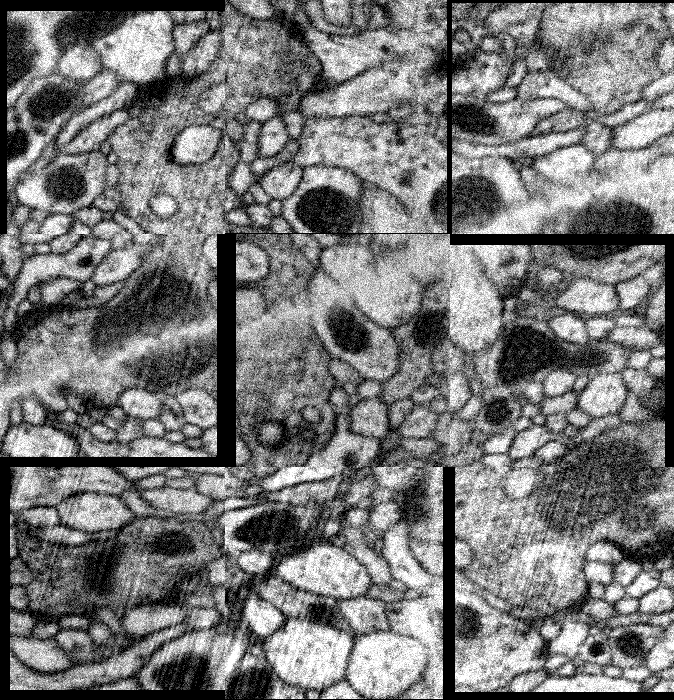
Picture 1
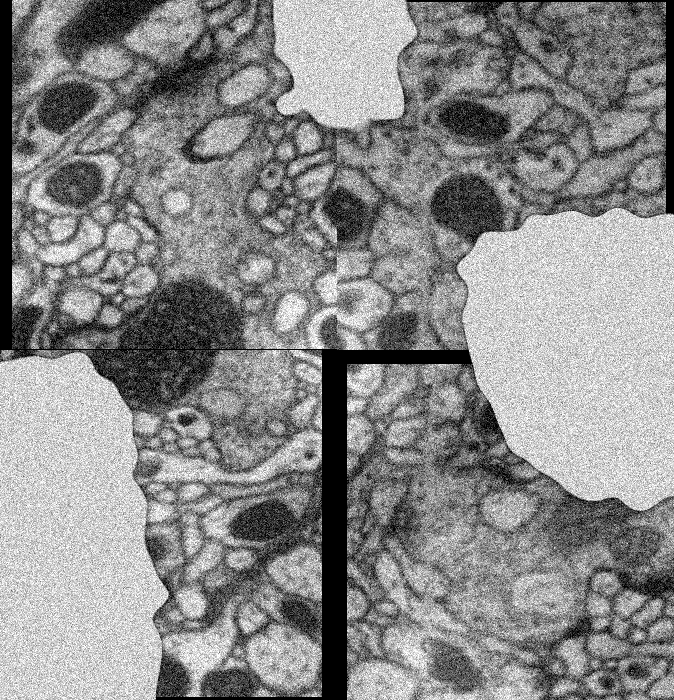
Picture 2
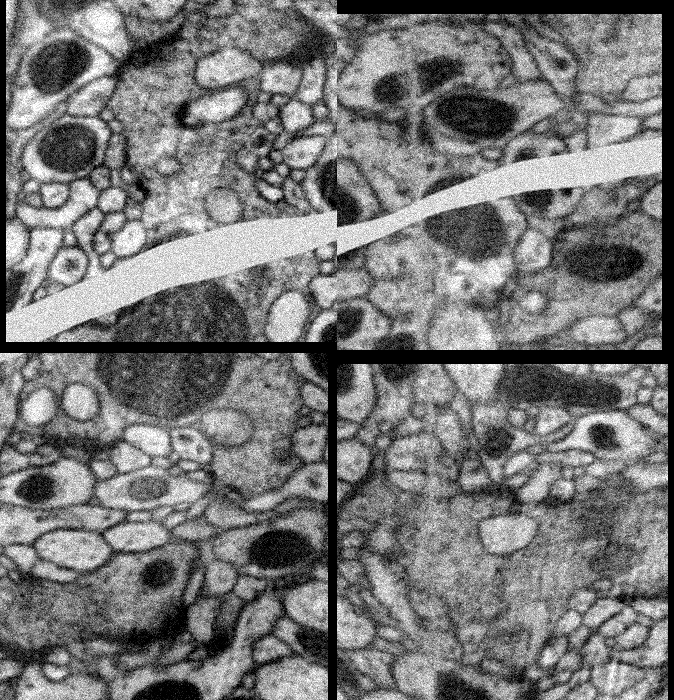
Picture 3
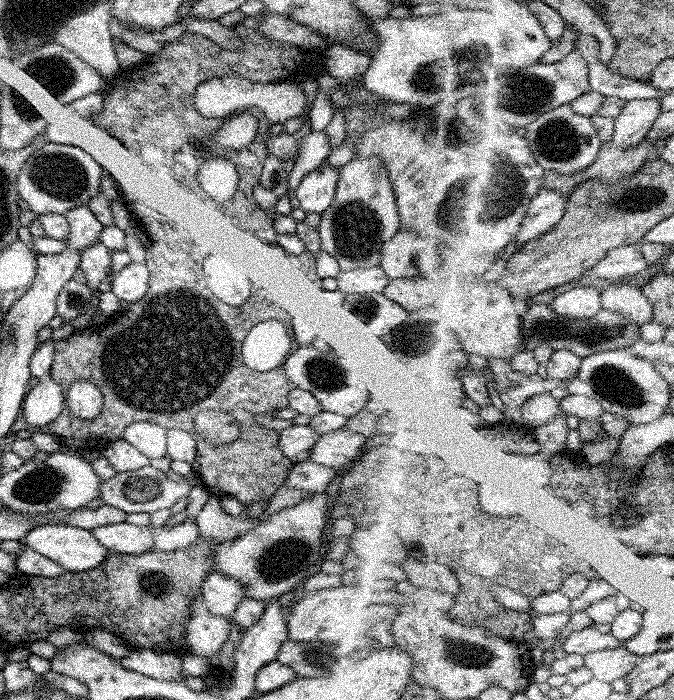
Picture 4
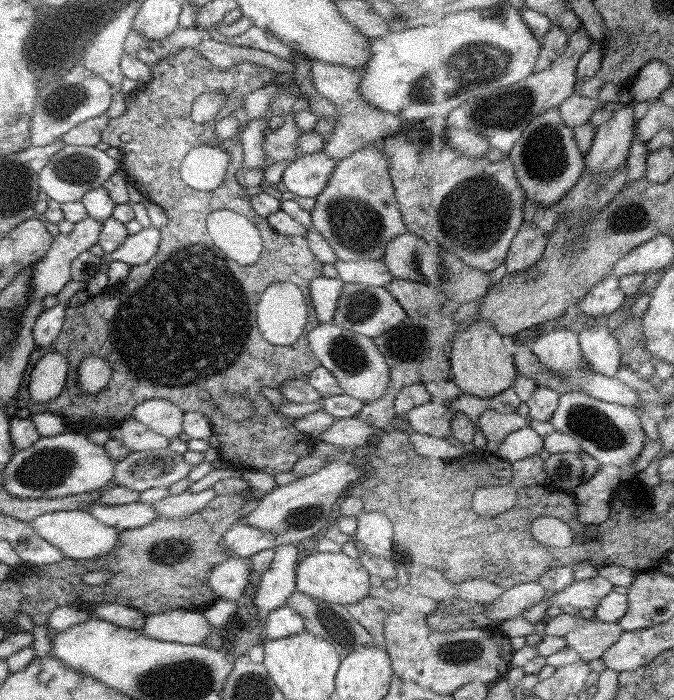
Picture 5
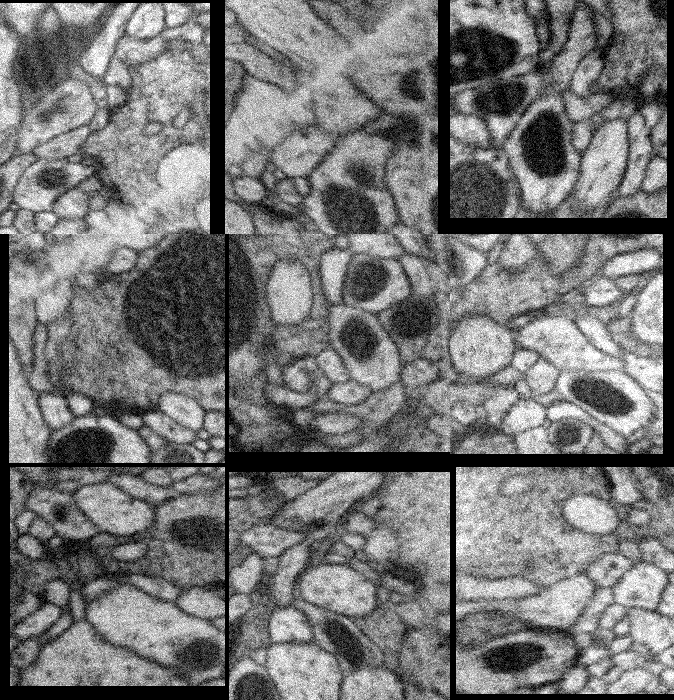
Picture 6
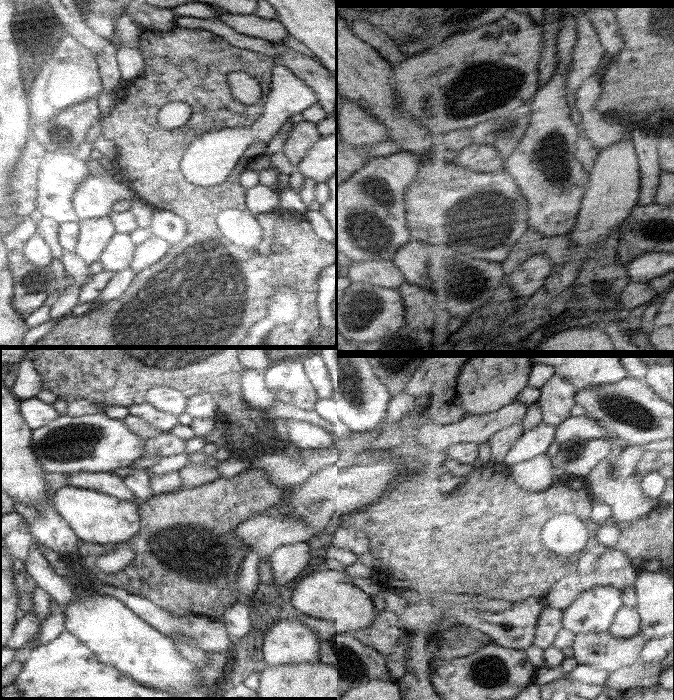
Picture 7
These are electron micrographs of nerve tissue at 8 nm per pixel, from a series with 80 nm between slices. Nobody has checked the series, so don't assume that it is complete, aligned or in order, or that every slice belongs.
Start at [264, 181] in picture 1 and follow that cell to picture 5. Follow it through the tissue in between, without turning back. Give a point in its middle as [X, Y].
[305, 177]

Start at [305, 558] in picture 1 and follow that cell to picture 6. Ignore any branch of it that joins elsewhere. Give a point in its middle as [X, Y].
[338, 588]

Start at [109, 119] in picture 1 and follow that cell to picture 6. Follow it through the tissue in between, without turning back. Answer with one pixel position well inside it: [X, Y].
[65, 145]

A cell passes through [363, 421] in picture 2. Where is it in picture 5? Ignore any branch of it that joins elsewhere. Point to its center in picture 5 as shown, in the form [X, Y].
[348, 433]

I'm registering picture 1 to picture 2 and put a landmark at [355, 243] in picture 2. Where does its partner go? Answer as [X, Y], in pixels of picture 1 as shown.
[362, 241]

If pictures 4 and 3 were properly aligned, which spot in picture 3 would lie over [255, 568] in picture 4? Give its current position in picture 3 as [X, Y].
[259, 550]

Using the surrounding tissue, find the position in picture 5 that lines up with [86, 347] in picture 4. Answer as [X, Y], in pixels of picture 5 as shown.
[96, 315]

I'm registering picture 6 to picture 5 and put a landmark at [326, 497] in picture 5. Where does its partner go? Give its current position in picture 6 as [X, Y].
[332, 509]

